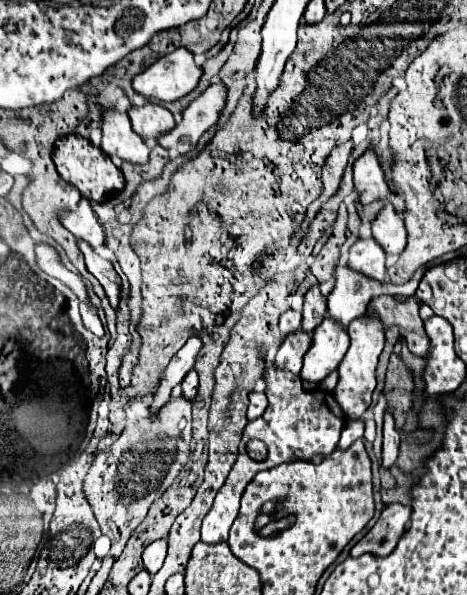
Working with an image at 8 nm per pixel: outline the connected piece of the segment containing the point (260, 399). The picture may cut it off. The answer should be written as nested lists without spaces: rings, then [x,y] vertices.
[[[253,390],[253,394],[249,396],[249,408],[247,408],[247,418],[255,420],[259,418],[267,408],[267,398],[265,394],[257,394],[257,390]]]

